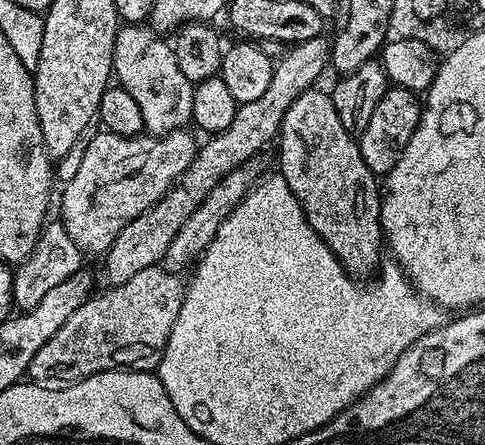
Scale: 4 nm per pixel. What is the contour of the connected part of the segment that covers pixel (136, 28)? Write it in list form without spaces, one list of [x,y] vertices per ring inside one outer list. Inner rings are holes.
[[[147,25],[120,26],[115,38],[114,78],[141,108],[143,126],[150,134],[182,131],[192,122],[194,86],[177,65],[175,48],[162,34]]]

